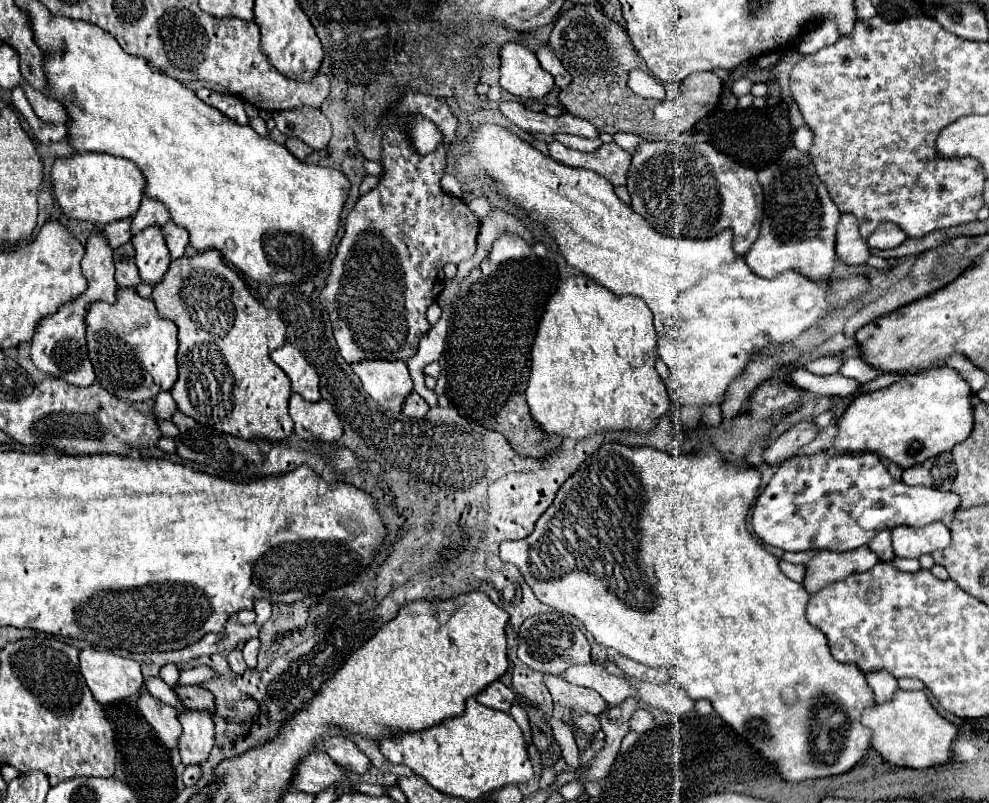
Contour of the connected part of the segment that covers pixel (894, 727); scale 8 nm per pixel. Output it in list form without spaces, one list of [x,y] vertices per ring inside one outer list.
[[[898,689],[890,701],[864,709],[860,721],[862,721],[864,727],[868,727],[872,731],[872,747],[880,753],[880,757],[888,765],[926,769],[926,767],[942,765],[942,763],[950,761],[950,755],[952,755],[950,743],[956,739],[956,727],[950,721],[946,721],[944,717],[938,715],[938,711],[930,705],[924,691],[902,691],[902,689]]]

